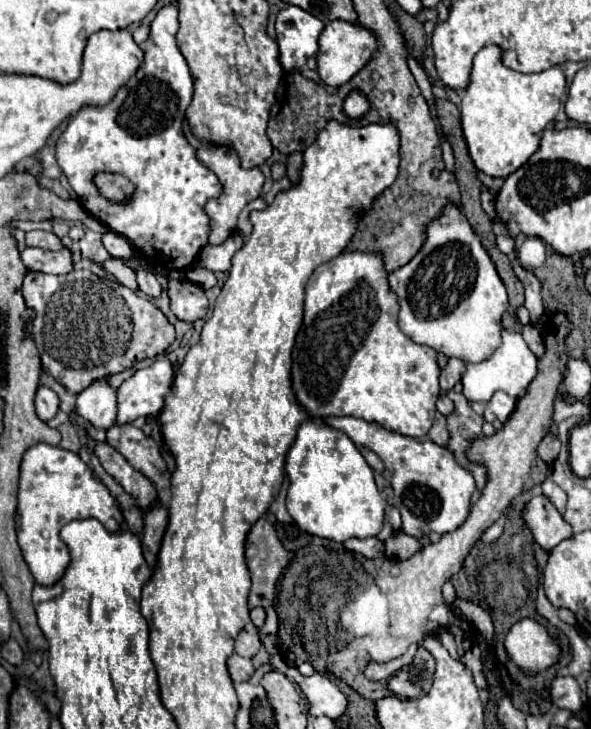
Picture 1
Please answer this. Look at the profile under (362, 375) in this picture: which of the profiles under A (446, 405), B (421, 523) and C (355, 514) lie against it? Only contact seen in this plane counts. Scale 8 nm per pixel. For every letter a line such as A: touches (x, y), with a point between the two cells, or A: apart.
A: touches (435, 402)
B: touches (373, 423)
C: touches (316, 420)

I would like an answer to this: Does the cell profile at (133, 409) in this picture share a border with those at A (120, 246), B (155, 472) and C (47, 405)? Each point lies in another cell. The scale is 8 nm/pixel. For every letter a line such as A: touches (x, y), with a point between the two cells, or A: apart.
A: apart
B: touches (124, 422)
C: apart

